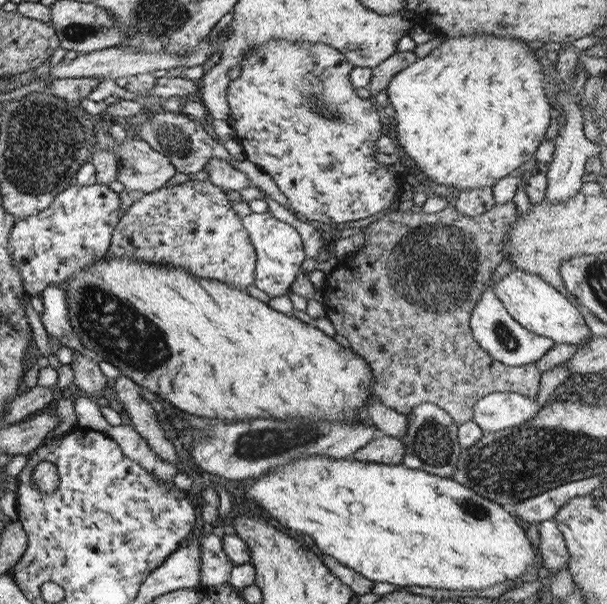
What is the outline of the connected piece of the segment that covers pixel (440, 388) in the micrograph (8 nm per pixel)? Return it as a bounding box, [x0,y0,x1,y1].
[320,200,541,425]

